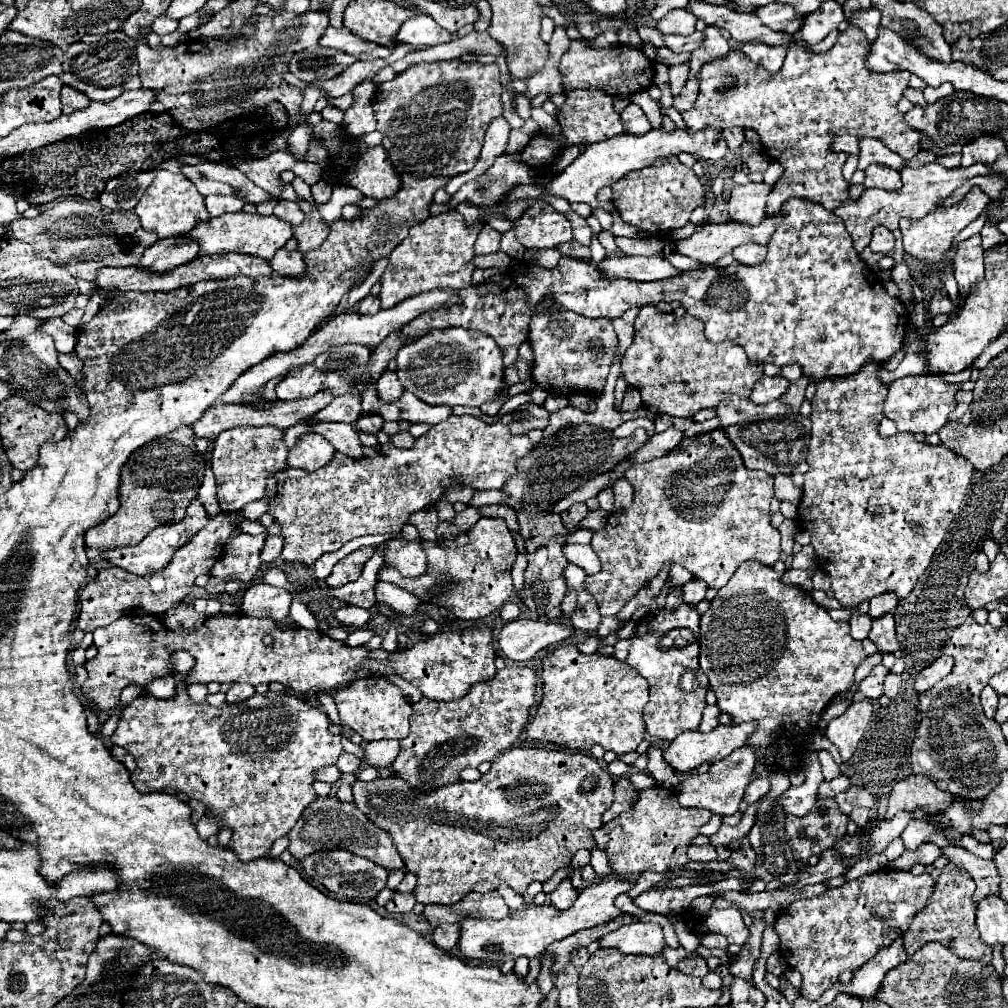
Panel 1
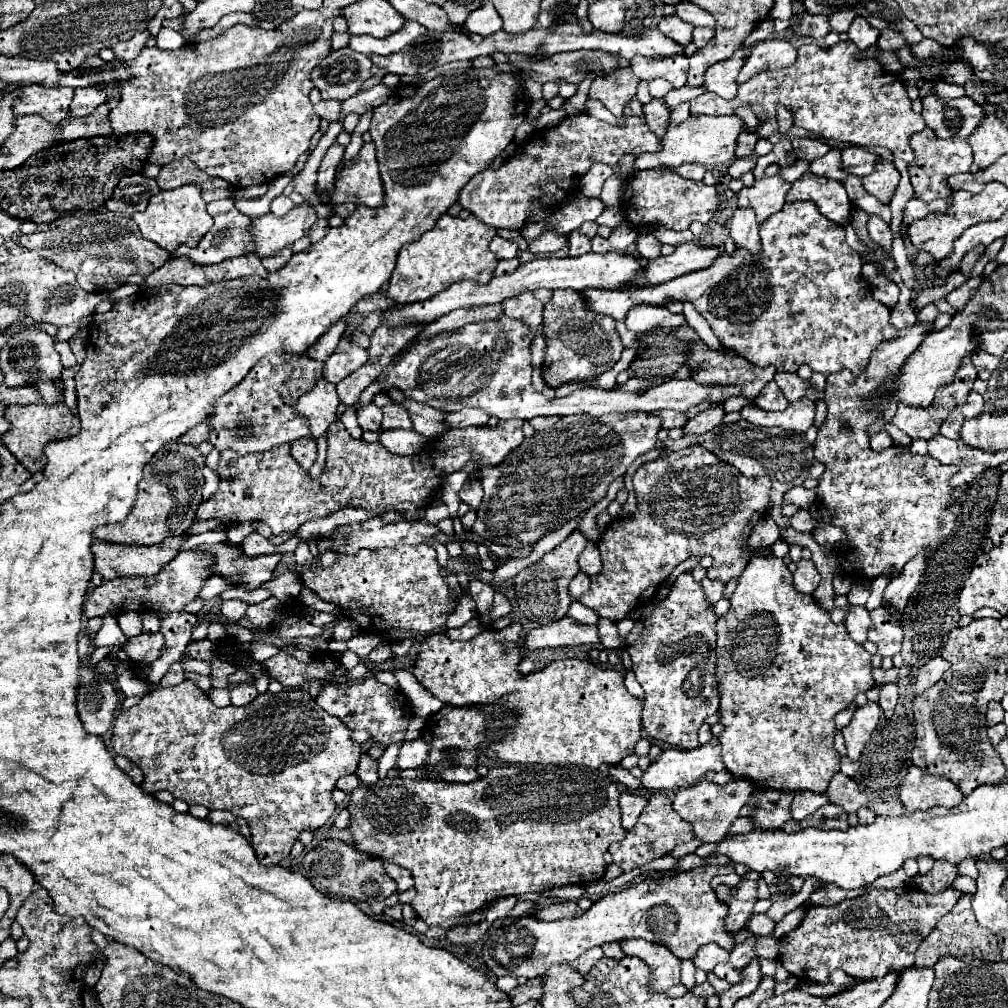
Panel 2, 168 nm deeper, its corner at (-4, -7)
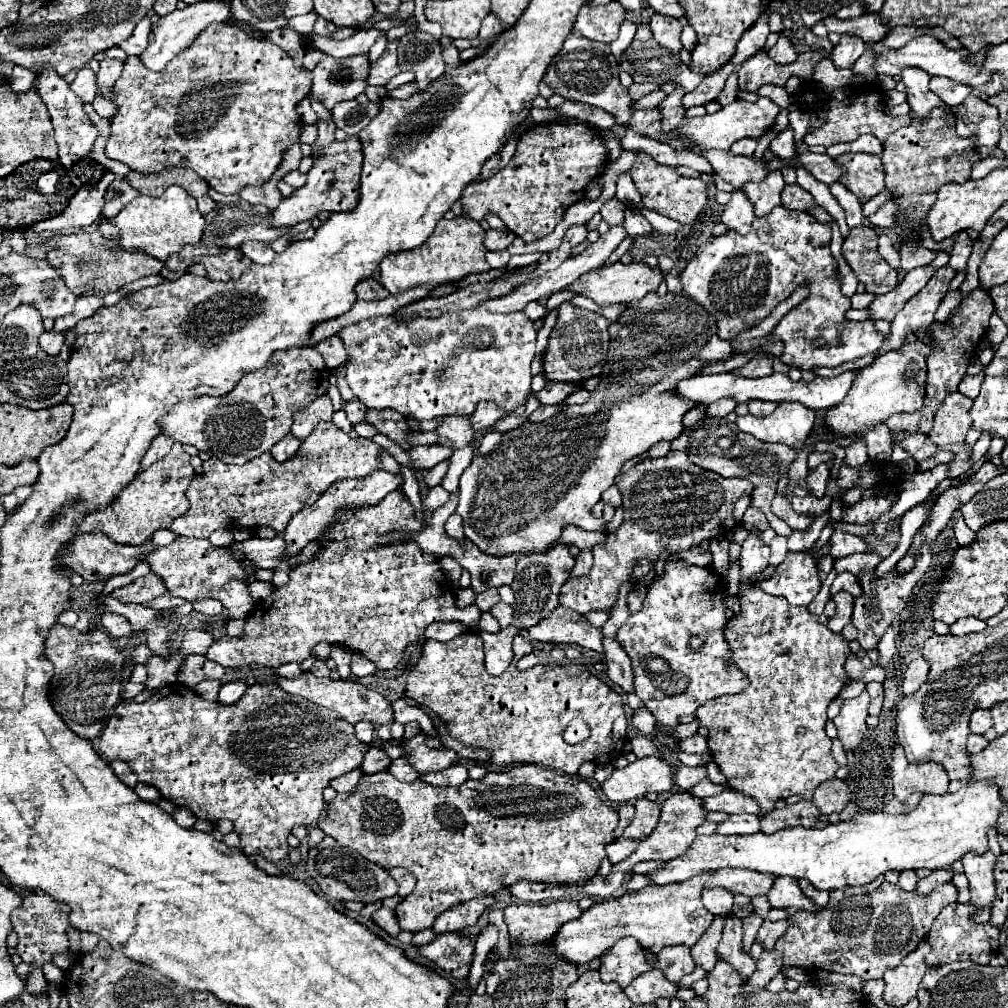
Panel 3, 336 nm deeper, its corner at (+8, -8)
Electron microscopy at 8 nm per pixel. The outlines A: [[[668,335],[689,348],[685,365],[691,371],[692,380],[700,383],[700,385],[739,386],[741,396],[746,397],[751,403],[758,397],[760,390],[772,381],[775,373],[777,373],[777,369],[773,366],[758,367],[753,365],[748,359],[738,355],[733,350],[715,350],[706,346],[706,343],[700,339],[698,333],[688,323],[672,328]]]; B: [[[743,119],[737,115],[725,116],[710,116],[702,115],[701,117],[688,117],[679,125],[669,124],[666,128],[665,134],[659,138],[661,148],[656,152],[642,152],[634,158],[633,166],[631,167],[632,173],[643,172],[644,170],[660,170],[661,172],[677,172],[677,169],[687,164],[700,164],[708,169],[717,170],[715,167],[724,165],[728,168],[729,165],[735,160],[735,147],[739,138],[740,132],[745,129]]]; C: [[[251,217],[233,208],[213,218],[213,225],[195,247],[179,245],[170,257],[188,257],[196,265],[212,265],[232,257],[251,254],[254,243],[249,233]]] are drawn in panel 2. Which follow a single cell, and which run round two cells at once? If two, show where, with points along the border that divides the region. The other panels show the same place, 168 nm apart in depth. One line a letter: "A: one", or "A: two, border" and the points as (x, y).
A: one
B: one
C: one

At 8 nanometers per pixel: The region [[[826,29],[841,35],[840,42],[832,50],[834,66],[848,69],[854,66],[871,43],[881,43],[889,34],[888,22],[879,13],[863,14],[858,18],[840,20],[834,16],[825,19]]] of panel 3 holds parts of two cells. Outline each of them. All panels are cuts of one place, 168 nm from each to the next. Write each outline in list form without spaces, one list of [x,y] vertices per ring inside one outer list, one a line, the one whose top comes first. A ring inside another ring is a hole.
[[[879,13],[863,14],[850,20],[840,20],[836,18],[836,15],[827,16],[825,25],[829,32],[856,36],[867,46],[870,46],[871,43],[881,43],[881,39],[884,39],[891,30],[888,22],[882,19]]]
[[[841,34],[840,42],[836,44],[832,50],[832,59],[834,66],[840,69],[848,69],[854,66],[862,53],[867,50],[869,46],[861,41],[856,36],[850,34]]]

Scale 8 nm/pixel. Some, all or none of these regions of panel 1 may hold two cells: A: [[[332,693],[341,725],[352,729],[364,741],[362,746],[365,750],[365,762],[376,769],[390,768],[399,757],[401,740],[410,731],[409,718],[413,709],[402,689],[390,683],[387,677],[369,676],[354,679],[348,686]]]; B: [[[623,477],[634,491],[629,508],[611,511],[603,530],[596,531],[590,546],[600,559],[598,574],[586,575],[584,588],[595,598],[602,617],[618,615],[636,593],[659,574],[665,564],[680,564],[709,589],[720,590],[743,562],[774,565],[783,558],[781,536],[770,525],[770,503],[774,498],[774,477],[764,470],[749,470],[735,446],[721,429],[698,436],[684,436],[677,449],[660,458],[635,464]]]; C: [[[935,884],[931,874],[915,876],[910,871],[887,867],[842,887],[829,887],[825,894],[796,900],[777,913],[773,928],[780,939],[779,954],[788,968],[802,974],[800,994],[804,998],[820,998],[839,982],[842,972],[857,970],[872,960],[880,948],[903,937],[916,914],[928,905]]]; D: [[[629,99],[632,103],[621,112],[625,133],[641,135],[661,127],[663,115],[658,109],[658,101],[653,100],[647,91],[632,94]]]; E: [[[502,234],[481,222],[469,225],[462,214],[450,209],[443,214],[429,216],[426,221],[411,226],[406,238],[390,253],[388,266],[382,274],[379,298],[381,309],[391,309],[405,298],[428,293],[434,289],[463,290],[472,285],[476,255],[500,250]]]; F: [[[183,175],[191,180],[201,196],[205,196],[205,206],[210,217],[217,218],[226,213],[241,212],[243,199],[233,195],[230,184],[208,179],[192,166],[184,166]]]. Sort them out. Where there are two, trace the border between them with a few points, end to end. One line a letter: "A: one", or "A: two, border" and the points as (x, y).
A: two, border (400, 741), (398, 739), (384, 738), (364, 743)
B: one
C: one
D: two, border (632, 103), (634, 102), (643, 111), (652, 129)
E: two, border (484, 226), (474, 242), (474, 251), (477, 254)
F: two, border (232, 195), (210, 194), (205, 197)

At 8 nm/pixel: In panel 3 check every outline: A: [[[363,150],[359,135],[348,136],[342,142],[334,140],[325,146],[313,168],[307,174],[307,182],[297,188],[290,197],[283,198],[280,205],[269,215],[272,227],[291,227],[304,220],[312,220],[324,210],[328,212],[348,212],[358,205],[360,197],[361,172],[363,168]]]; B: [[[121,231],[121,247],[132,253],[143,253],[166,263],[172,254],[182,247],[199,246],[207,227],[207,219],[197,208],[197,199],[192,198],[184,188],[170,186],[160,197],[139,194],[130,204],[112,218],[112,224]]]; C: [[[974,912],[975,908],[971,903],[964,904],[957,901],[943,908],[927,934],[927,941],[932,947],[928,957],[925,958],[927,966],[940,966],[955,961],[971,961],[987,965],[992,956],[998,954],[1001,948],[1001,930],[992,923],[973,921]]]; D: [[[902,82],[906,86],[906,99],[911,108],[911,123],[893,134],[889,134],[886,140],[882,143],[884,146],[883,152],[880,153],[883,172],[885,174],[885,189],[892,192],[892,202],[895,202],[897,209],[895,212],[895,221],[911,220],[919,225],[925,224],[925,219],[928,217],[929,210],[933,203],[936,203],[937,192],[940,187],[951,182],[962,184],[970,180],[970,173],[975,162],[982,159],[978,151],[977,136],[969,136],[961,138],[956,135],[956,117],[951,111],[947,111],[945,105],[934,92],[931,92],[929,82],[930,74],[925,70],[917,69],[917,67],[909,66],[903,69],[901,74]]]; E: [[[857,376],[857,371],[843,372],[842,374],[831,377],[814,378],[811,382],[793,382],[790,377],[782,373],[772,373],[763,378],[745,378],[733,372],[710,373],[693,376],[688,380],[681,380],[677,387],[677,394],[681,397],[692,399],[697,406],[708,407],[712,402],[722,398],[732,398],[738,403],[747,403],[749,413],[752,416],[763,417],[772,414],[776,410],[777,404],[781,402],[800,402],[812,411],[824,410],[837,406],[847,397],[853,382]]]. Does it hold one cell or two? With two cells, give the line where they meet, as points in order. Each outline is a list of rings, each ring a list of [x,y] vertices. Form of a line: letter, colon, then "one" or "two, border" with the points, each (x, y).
A: one
B: one
C: one
D: two, border (941, 104), (937, 105), (926, 116), (920, 117), (914, 113), (912, 114)
E: two, border (746, 402), (749, 399), (763, 399), (773, 401), (776, 405)

